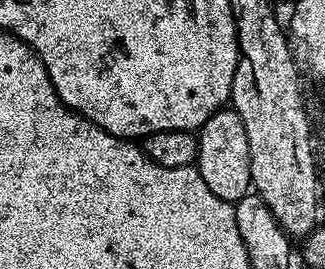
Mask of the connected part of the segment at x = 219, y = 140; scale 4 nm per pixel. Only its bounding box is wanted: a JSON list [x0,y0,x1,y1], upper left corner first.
[196,108,252,203]

